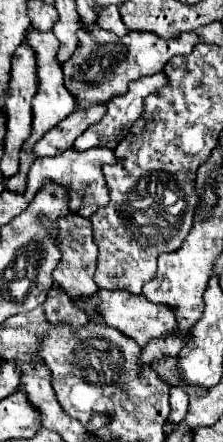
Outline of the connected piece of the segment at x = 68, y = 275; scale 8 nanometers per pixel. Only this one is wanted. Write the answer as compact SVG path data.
M67 216L61 218L59 222L59 240L57 240L57 248L61 250L61 260L57 264L57 270L53 272L53 280L67 292L67 296L75 302L83 300L83 298L91 298L93 294L99 292L99 286L93 280L95 268L97 268L97 246L93 242L93 232L91 232L91 224L87 218L81 216Z

